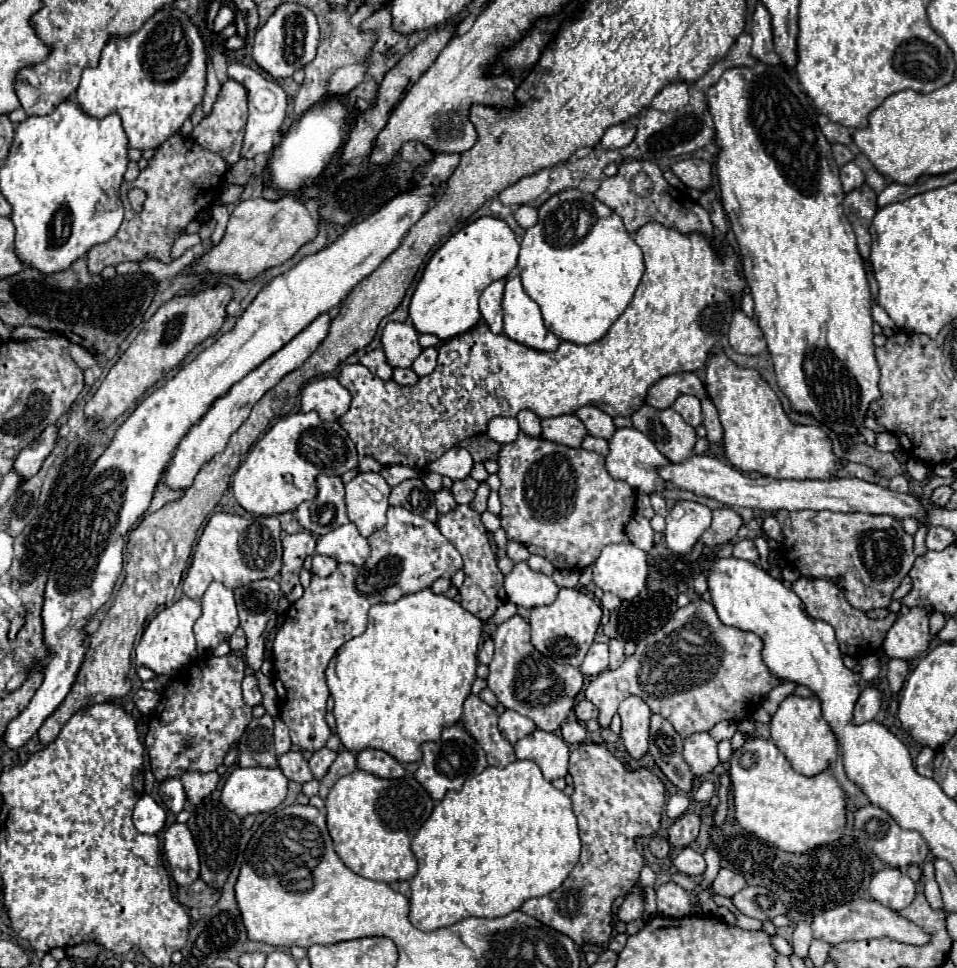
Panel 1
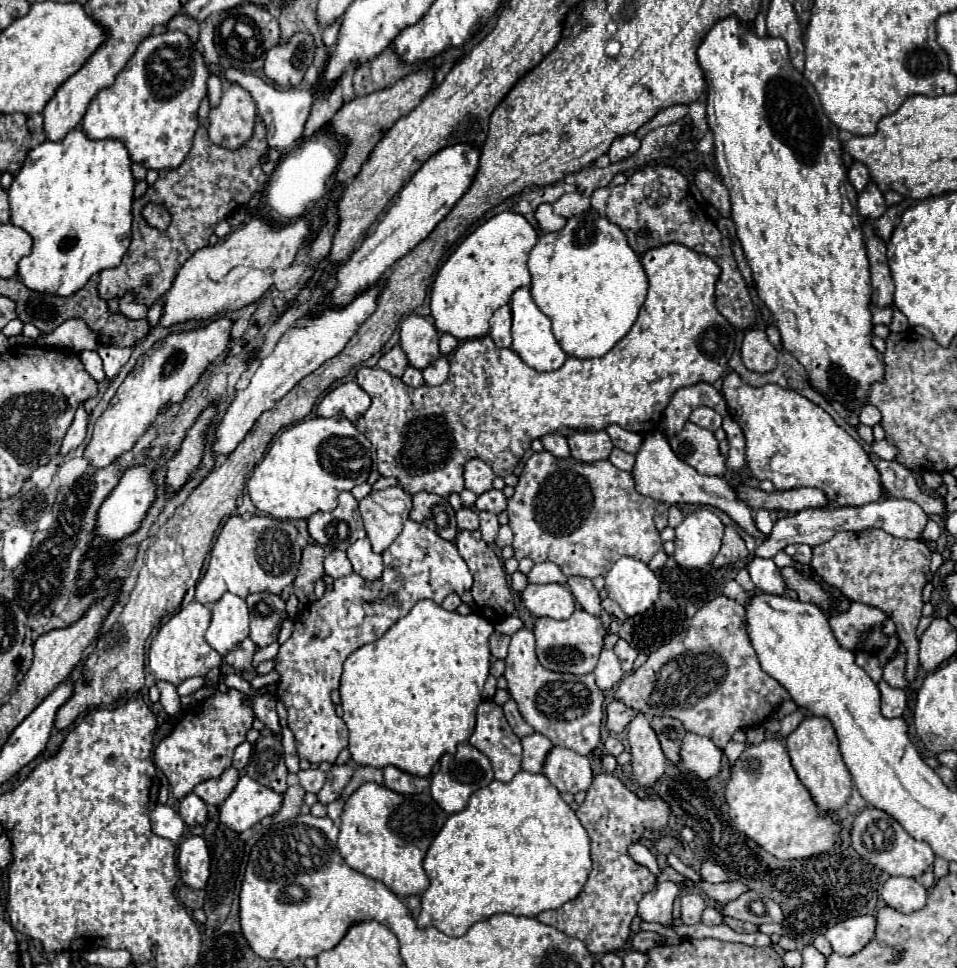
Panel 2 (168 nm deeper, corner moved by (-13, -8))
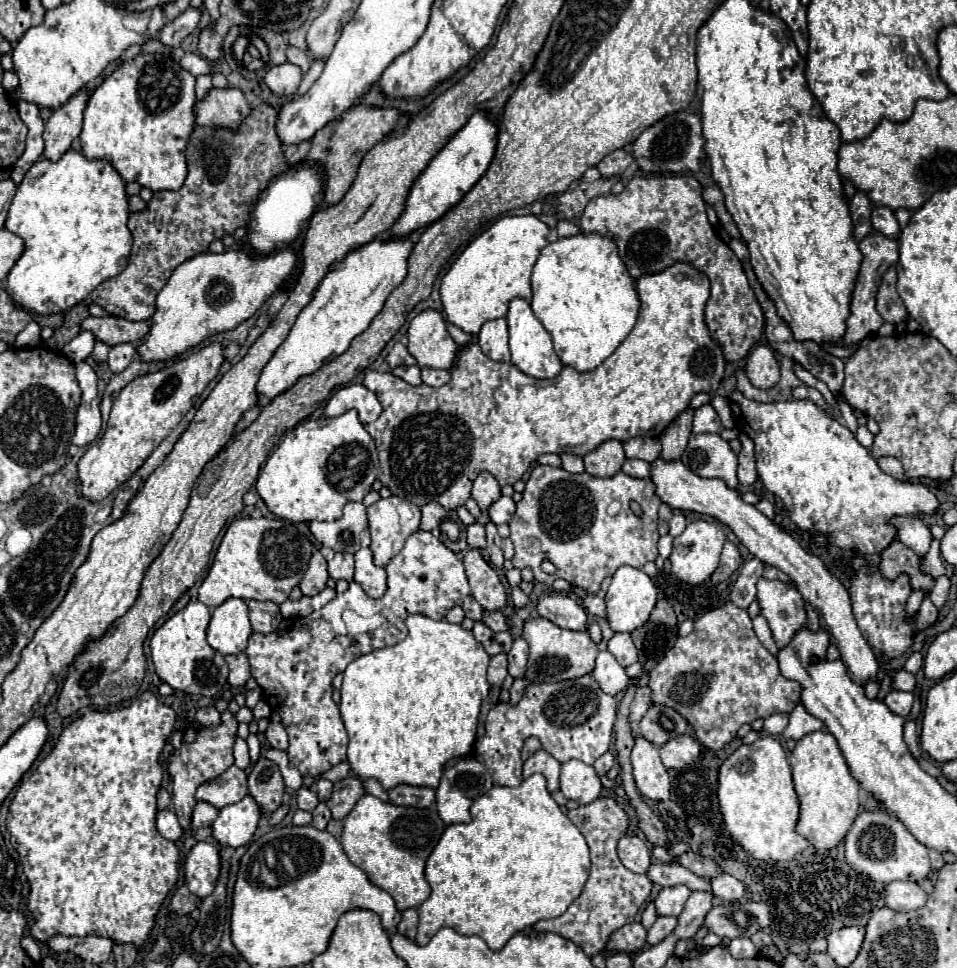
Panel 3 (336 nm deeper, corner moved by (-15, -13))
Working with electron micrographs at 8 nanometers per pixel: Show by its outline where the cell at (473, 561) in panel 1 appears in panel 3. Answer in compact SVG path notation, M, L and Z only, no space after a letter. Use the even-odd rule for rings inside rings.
M470 548L462 554L462 560L466 566L466 576L472 588L472 596L476 598L476 602L488 612L504 610L508 604L506 588L500 576L496 574L496 570L490 566L490 562L484 560L482 552L476 548Z

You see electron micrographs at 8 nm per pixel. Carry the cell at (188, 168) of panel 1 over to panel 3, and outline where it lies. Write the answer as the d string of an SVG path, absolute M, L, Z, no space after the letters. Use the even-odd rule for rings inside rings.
M260 104L242 122L238 132L196 126L186 146L188 176L182 188L176 192L154 192L144 212L130 214L128 228L134 244L128 266L122 274L102 282L90 294L90 300L130 322L152 318L156 312L156 296L168 282L172 270L180 262L206 252L212 240L234 234L236 228L246 226L262 190L288 168L282 144L276 138L274 120L276 108Z

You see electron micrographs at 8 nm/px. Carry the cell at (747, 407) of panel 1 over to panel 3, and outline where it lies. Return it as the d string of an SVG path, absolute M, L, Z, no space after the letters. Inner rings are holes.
M734 390L730 396L730 408L734 416L734 424L740 432L748 434L754 442L754 456L758 476L766 490L774 492L786 504L792 522L802 530L826 532L832 546L844 552L856 552L860 556L870 556L882 552L894 540L894 526L888 520L896 514L930 514L936 510L936 496L922 484L900 482L892 476L884 474L876 460L868 454L864 446L860 446L854 434L844 428L838 420L834 420L826 410L816 406L812 400L788 400L788 402L756 402L746 398L742 392Z

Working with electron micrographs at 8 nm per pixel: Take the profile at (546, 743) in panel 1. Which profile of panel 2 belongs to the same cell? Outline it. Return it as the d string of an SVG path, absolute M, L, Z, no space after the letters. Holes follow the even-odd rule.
M554 747L548 753L542 773L558 791L568 791L572 795L586 791L592 783L590 759L564 747Z

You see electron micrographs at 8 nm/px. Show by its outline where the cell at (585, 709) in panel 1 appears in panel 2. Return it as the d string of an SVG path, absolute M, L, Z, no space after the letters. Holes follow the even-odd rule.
M612 701L606 709L606 729L620 733L634 717L636 711L630 709L630 705L622 705L622 701Z

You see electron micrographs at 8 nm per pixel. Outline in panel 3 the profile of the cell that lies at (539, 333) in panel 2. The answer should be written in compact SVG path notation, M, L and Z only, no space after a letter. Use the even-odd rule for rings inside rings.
M514 298L508 308L508 332L510 332L510 352L512 352L512 364L520 368L524 374L532 378L554 378L562 370L562 362L554 352L552 336L542 326L542 322L534 316L530 302L524 298Z

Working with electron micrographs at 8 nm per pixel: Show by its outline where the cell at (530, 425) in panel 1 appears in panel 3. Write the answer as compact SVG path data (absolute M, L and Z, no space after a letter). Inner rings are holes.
M564 452L560 454L560 460L562 460L562 468L572 472L572 474L578 474L578 472L584 472L584 462L580 456L576 454L570 454L570 452Z

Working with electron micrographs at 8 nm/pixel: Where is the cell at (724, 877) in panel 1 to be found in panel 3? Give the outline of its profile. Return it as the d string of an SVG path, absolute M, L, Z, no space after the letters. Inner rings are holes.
M654 862L646 876L654 882L654 884L660 884L660 886L678 886L678 884L684 884L688 886L692 892L694 890L700 890L700 892L708 892L708 880L706 878L700 878L696 874L692 874L688 868L680 866L678 862L676 864L662 864L662 862Z

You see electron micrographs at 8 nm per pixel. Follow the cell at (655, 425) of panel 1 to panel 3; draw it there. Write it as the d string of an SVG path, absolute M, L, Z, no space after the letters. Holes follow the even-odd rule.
M692 434L682 462L702 478L720 478L730 488L738 486L738 458L718 434Z

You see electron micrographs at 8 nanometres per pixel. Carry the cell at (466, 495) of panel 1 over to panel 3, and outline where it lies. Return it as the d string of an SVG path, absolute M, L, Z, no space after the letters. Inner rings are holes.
M500 496L500 498L488 508L488 514L490 514L490 520L492 520L494 524L508 524L510 518L512 518L512 514L514 514L514 510L516 510L514 500L508 498L508 496Z

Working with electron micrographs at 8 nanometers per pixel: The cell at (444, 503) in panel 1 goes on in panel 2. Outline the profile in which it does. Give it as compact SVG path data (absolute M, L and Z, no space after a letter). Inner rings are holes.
M462 507L458 513L456 513L456 519L458 519L458 529L466 529L466 531L476 531L478 529L478 515L474 509L468 509L468 507Z

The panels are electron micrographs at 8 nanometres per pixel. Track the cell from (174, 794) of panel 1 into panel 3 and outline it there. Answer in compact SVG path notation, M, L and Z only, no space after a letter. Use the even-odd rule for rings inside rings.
M198 802L192 812L192 828L198 830L202 826L210 826L216 820L216 814L218 814L218 810L212 804Z

